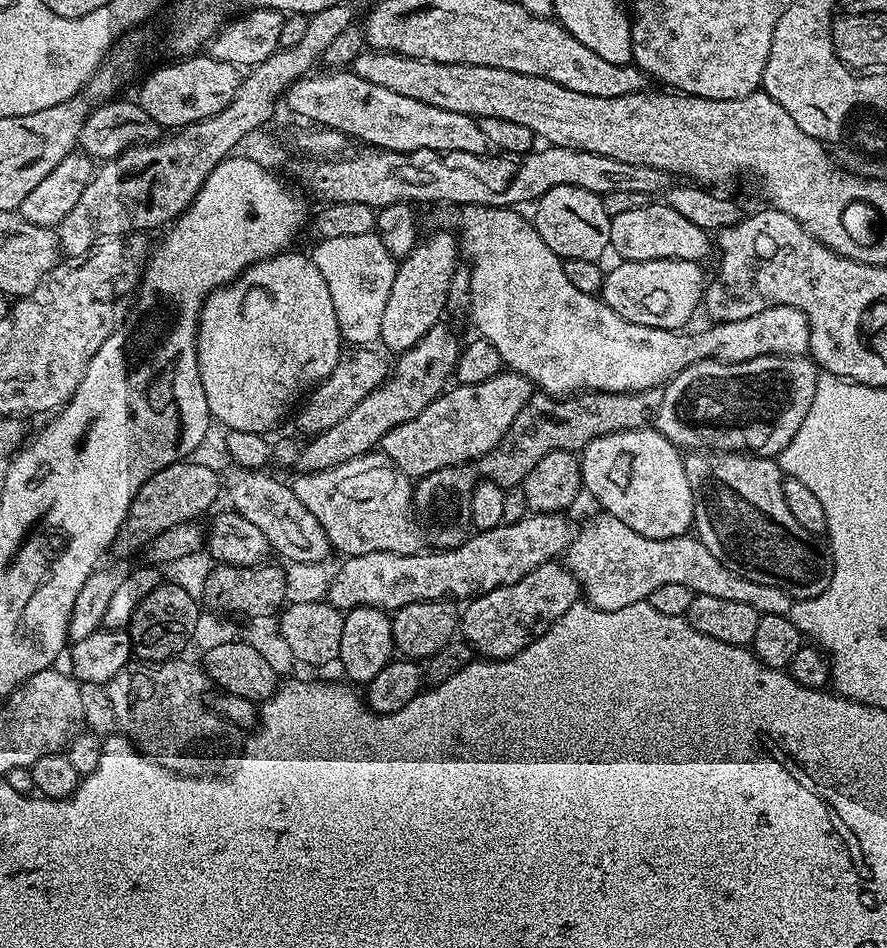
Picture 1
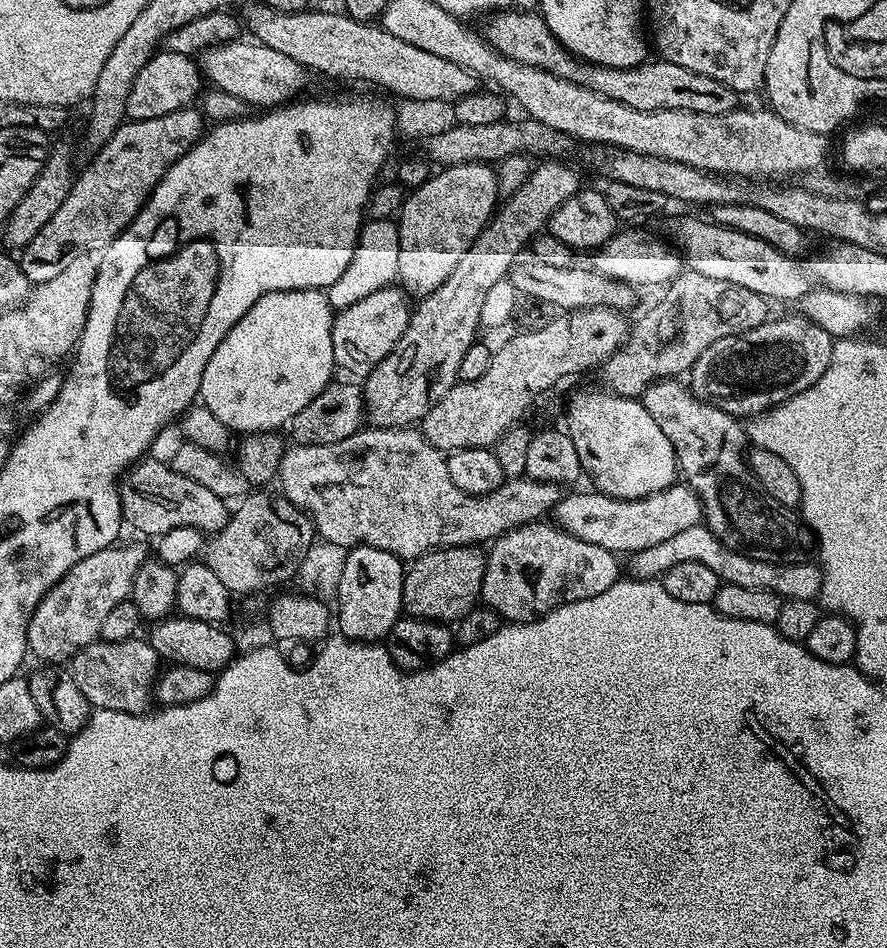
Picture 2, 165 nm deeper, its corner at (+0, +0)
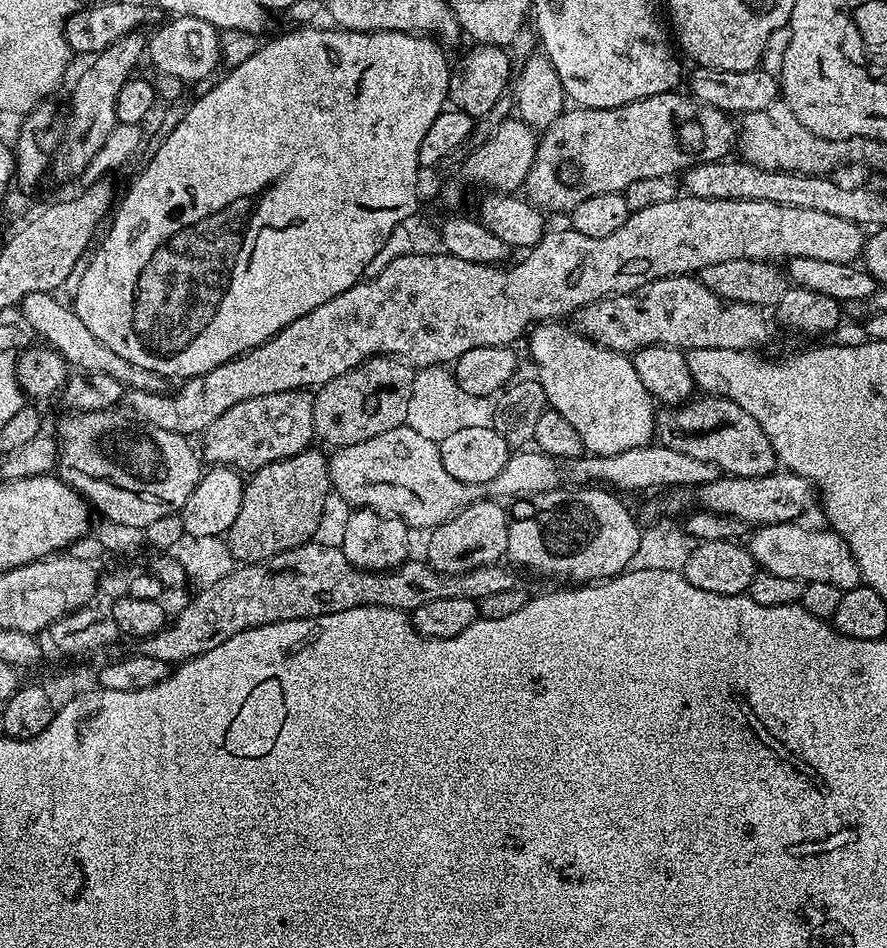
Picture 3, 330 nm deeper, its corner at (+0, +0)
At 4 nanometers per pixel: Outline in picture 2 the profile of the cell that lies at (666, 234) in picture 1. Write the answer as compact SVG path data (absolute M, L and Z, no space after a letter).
M692 216L686 217L676 228L674 244L682 253L683 263L691 271L706 274L706 278L722 278L722 282L734 282L734 286L746 286L750 290L754 290L754 294L762 294L769 302L775 302L775 300L799 302L810 290L810 277L807 271L801 265L799 268L793 257L762 242L762 238L750 238L750 234L735 232L722 227L721 224L713 224L711 219L695 220Z

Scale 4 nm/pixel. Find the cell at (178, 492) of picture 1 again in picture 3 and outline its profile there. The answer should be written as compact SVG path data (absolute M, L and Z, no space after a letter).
M293 390L291 392L279 392L278 394L266 394L258 398L246 398L246 402L238 402L234 406L230 406L230 410L226 410L226 414L217 418L203 433L203 459L212 466L227 466L237 469L241 473L251 474L257 468L296 456L309 447L314 440L312 397L313 393L311 391Z

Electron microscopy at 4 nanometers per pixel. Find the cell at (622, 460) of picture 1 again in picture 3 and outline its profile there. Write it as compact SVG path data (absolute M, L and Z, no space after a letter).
M544 322L530 332L532 360L540 371L538 379L545 391L547 407L562 414L562 418L578 430L578 438L582 438L585 449L592 456L613 456L631 448L643 448L654 436L654 401L646 386L642 386L642 378L638 378L638 370L634 370L631 359L625 353L601 348L583 334L564 336L562 324Z

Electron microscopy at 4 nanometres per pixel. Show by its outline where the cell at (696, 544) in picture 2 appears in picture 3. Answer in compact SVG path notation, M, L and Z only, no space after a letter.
M803 523L765 524L746 541L746 547L757 569L778 574L778 578L803 580L805 585L826 582L844 593L862 584L858 564L848 544L831 530L819 532L816 528L803 528Z

